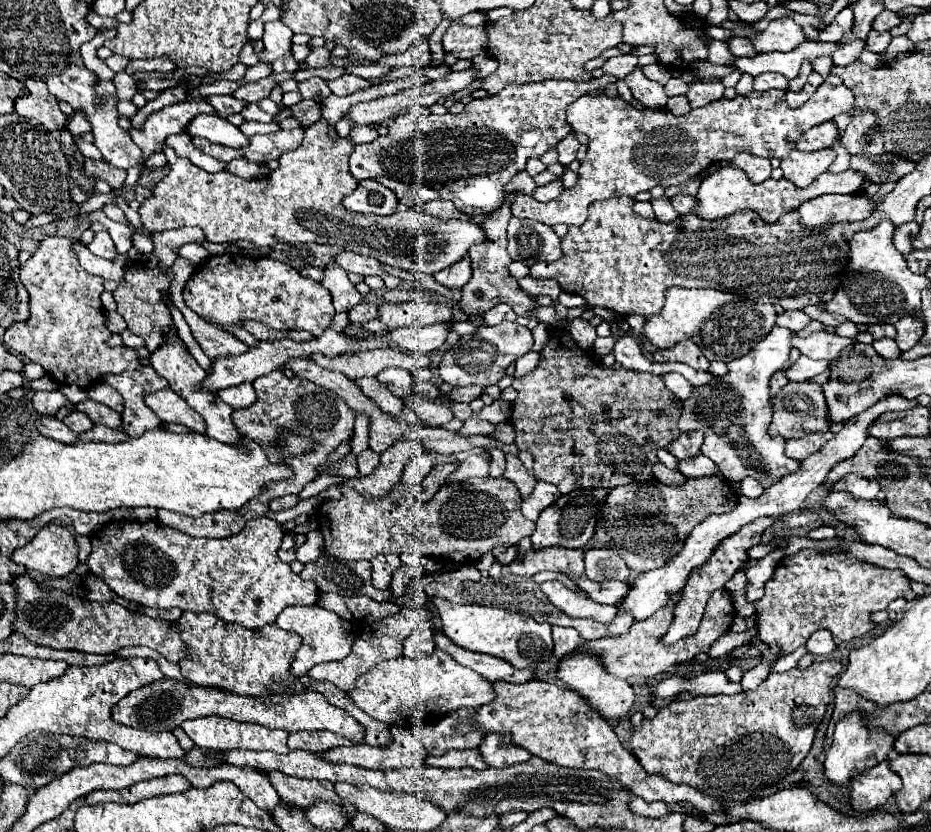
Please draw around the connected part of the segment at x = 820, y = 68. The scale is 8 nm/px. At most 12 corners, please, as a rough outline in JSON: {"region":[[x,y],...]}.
{"region":[[818,56],[812,66],[820,76],[830,74],[832,58]]}

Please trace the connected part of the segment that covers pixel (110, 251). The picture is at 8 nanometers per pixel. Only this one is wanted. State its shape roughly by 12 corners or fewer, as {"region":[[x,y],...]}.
{"region":[[106,230],[96,232],[92,254],[106,260],[120,256]]}

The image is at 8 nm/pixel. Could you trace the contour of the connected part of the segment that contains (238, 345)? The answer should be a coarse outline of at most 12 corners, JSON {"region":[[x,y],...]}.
{"region":[[180,306],[192,336],[210,360],[246,350],[232,334]]}

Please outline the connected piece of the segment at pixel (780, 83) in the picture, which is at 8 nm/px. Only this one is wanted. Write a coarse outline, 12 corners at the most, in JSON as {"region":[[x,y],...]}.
{"region":[[774,72],[754,78],[754,90],[788,90],[788,80]]}

